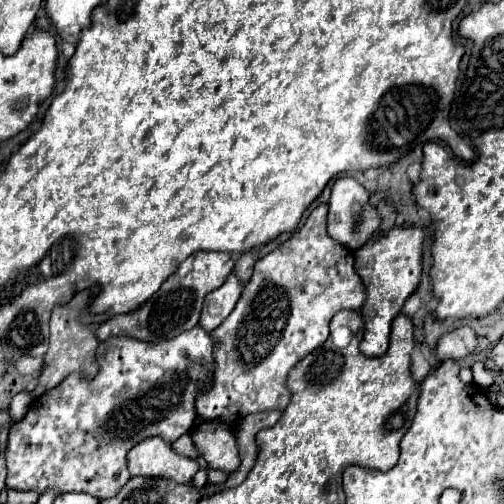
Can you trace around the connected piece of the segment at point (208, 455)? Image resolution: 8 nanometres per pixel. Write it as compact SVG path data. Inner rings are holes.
M202 422L198 424L196 432L192 432L192 440L194 446L198 448L198 452L206 458L210 468L222 470L226 474L232 474L234 470L238 470L240 466L240 456L238 456L238 446L236 446L236 436L230 432L232 428L222 424L222 422Z

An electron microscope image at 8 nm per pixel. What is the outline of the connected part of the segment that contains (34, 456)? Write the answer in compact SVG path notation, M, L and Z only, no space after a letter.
M194 326L192 330L188 332L182 332L182 336L176 336L174 340L168 340L168 342L158 342L158 344L150 344L150 342L140 342L140 340L134 340L134 338L126 338L126 336L120 336L120 338L110 338L110 340L104 340L100 342L98 350L100 352L100 370L96 374L94 380L86 382L82 380L78 374L72 374L68 376L60 386L48 390L44 396L36 398L34 404L30 406L26 418L22 418L20 422L16 422L12 428L10 428L10 438L8 438L8 448L6 448L6 466L8 466L8 488L14 488L14 490L32 490L36 494L42 494L46 492L48 488L54 490L54 494L64 494L64 492L74 492L74 490L88 490L90 494L98 496L98 498L110 498L110 496L116 496L118 490L126 484L126 480L130 478L130 472L126 468L126 454L130 448L134 448L138 442L146 440L146 438L152 438L152 436L158 436L162 440L166 440L168 444L172 444L174 440L178 440L182 434L190 432L192 426L194 426L194 420L196 420L196 396L200 392L204 392L206 388L212 386L212 376L214 376L214 356L212 356L212 338L210 334L206 334L200 326Z

